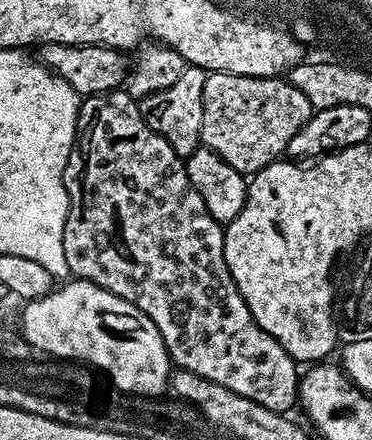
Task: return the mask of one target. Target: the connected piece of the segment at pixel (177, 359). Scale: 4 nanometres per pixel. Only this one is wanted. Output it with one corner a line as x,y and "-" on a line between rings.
119,88
106,91
105,94
90,95
81,101
76,125
76,142
72,145
72,155
64,173
64,186
68,189
68,215
62,236
62,248
66,248
69,275
92,282
106,292
114,292
114,296
132,302
142,313
150,316
150,320
154,320
154,328
158,328
166,344
168,355
179,369
198,372
198,376
206,376
206,380
214,380
214,384
222,384
222,388
230,388
230,392
238,392
238,396
246,396
246,400
254,400
254,404
262,404
262,408
270,408
279,414
288,414
291,406
297,405
300,397
301,371
286,352
286,348
282,348
282,344
278,344
274,336
265,332
254,320
250,308
246,308
246,300
242,300
226,264
225,227
216,222
214,216
210,216
206,204
202,204
202,196
198,196
194,184
190,184
185,159
179,158
174,148
170,148
170,144
166,144
166,140
162,140
162,136
158,136
158,132
154,132
150,124
146,124
139,101
130,97
127,89

